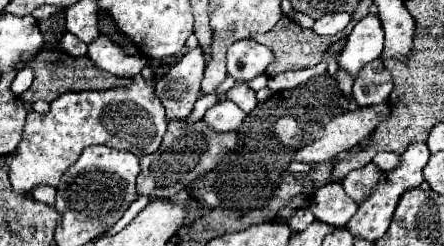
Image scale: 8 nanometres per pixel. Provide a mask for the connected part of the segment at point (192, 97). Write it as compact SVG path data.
M201 47L189 51L161 81L157 81L157 95L167 109L167 121L185 119L199 97L205 69L205 55Z

